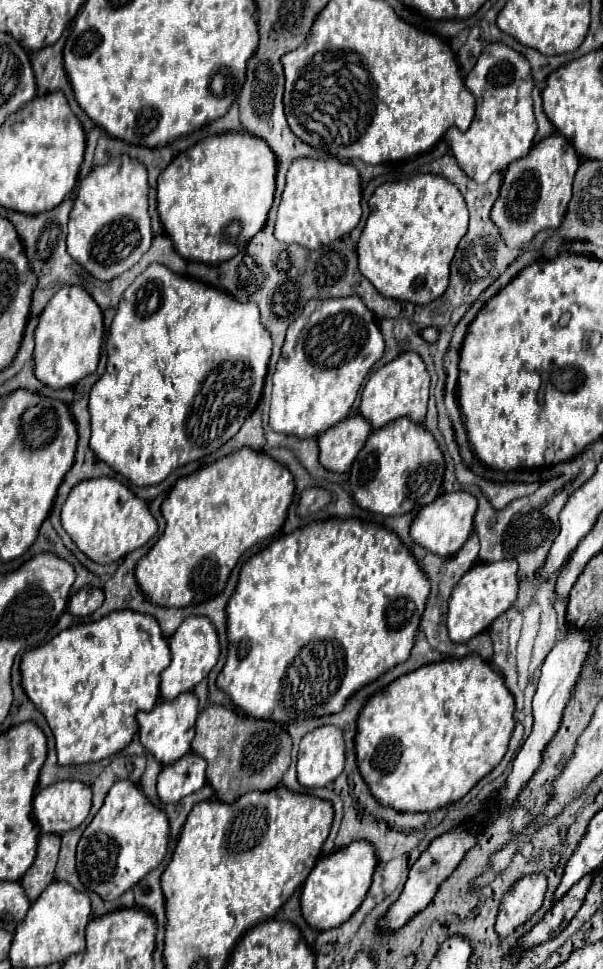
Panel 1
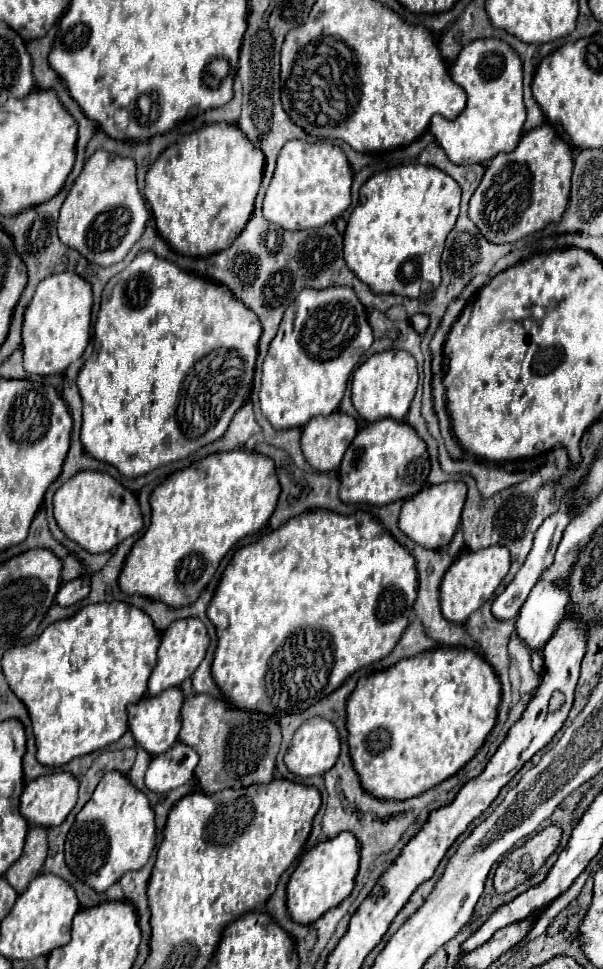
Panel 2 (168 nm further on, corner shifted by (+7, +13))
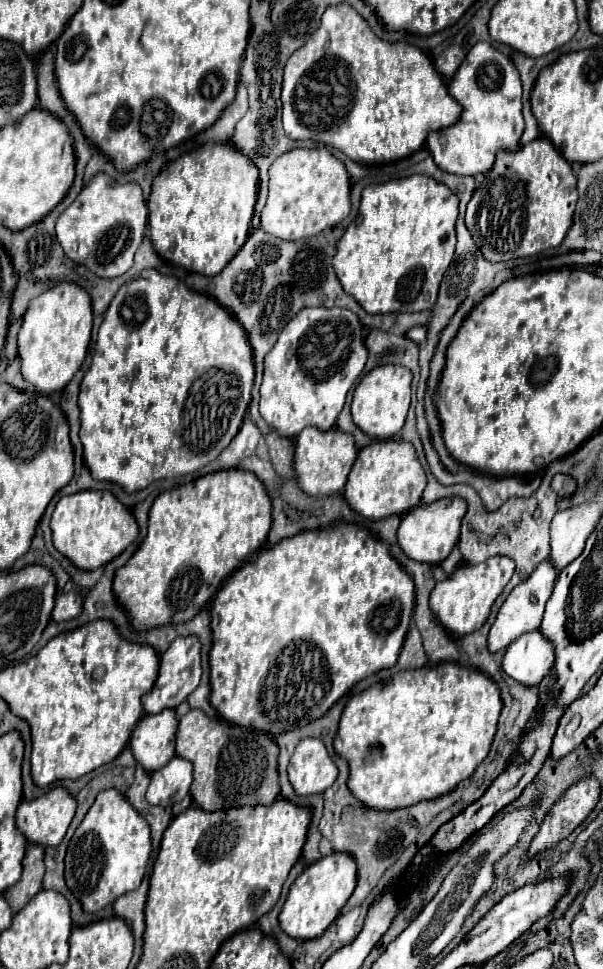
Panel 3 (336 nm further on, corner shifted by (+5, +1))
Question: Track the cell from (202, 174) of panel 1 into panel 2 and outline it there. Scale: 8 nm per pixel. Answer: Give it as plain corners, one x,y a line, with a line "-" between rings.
208,124
200,130
180,136
168,146
146,174
144,196
152,206
160,236
184,256
210,256
222,252
236,240
252,216
254,200
260,190
264,156
236,124

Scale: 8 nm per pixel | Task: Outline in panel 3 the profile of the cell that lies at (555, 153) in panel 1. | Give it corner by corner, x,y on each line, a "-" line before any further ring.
540,136
526,146
520,146
516,152
500,150
496,154
496,162
492,170
486,174
484,182
474,190
468,206
466,206
466,228
472,234
474,244
480,248
486,260
490,262
506,262
512,258
534,256
542,250
556,248
564,240
568,228
572,226
572,214
576,208
576,176
572,166
564,160
564,156
554,150
550,140

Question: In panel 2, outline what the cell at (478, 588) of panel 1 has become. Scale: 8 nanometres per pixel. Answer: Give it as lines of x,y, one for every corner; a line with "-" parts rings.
500,544
482,548
478,552
460,554
456,564
452,564
452,568
448,568
448,572
444,574
440,584
442,616
448,622
464,624
470,618
470,614
476,612
476,608
480,608
494,594
494,590
500,586
500,582
508,574
508,568
510,568
510,554
508,554
508,548

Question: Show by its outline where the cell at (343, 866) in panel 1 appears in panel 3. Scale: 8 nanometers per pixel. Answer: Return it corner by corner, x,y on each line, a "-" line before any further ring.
332,852
330,856
320,858
318,862
310,864
290,886
288,898
280,912
282,930
296,940
322,936
324,930
340,914
346,900
352,896
354,888
356,888
356,864
350,854

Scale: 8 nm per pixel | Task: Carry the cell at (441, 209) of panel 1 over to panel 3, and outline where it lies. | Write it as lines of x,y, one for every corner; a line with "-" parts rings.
410,176
386,184
372,184
362,190
358,218
342,234
336,254
334,272
346,294
354,296
358,304
370,314
390,312
422,312
432,310
436,304
440,280
452,262
456,232
454,220
458,216
458,198
444,184
426,180
424,176

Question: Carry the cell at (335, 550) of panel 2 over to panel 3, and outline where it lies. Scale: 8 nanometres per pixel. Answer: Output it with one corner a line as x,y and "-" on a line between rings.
336,524
322,530
300,532
292,538
278,542
276,546
258,552
252,556
242,568
232,572
230,580
222,584
212,600
210,610
210,628
212,628
212,650
210,650
210,704
218,710
218,714
232,724
256,728
270,736
280,736
294,728
302,728
312,720
318,720
328,712
328,708
342,698
356,682
364,680
366,676
392,668
396,664
398,652
402,648
408,622
414,610
414,582
410,574
390,556
390,550
382,540
370,534
366,528
358,528
354,524

